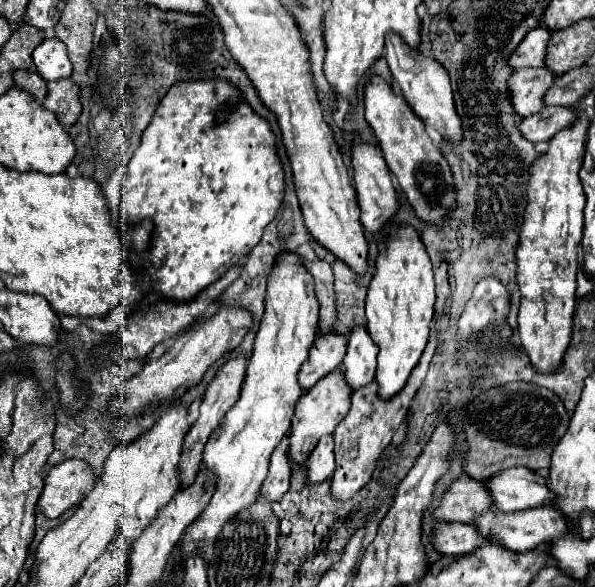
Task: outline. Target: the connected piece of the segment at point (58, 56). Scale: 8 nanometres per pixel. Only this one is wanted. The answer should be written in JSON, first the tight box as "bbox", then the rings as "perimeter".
{"bbox":[33,37,73,83],"perimeter":[[[47,37],[35,51],[33,51],[33,63],[37,67],[37,73],[49,83],[63,77],[69,77],[73,67],[67,57],[65,45],[57,37]]]}

